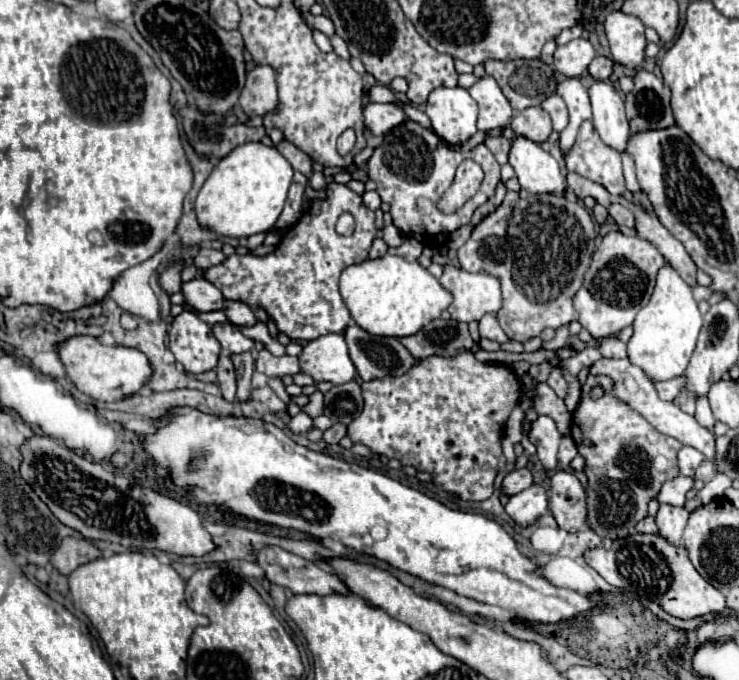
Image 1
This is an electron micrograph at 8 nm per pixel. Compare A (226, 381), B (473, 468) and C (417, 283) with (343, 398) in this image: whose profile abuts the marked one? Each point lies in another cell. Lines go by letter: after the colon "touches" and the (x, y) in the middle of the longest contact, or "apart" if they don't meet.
A: apart
B: touches (361, 407)
C: apart

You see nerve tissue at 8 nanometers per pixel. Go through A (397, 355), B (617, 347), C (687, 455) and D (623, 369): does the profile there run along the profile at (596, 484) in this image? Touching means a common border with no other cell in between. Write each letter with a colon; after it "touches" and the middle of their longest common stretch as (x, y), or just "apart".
A: apart
B: apart
C: touches (676, 459)
D: touches (635, 410)

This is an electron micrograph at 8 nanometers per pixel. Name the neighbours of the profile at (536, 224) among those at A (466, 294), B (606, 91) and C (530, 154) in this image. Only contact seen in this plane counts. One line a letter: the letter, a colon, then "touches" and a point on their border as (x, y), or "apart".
A: touches (487, 274)
B: apart
C: touches (547, 192)

